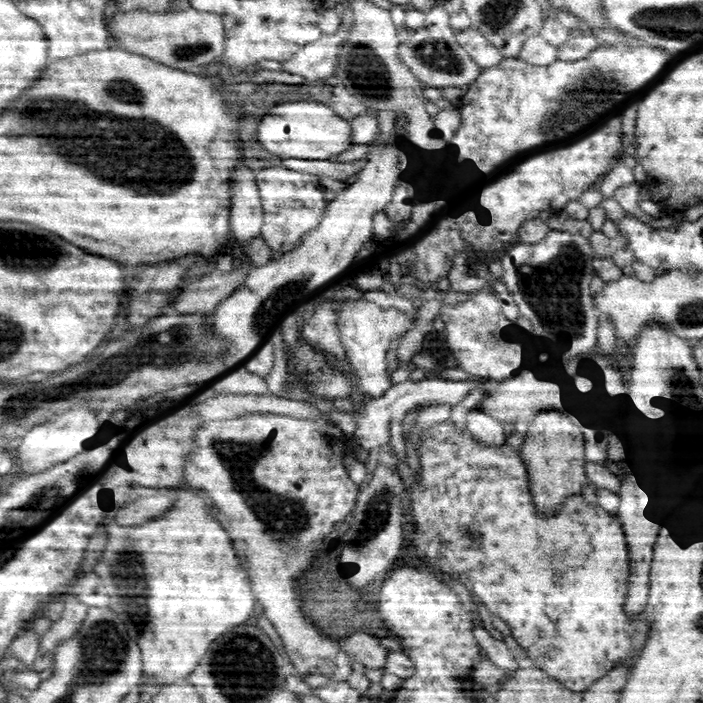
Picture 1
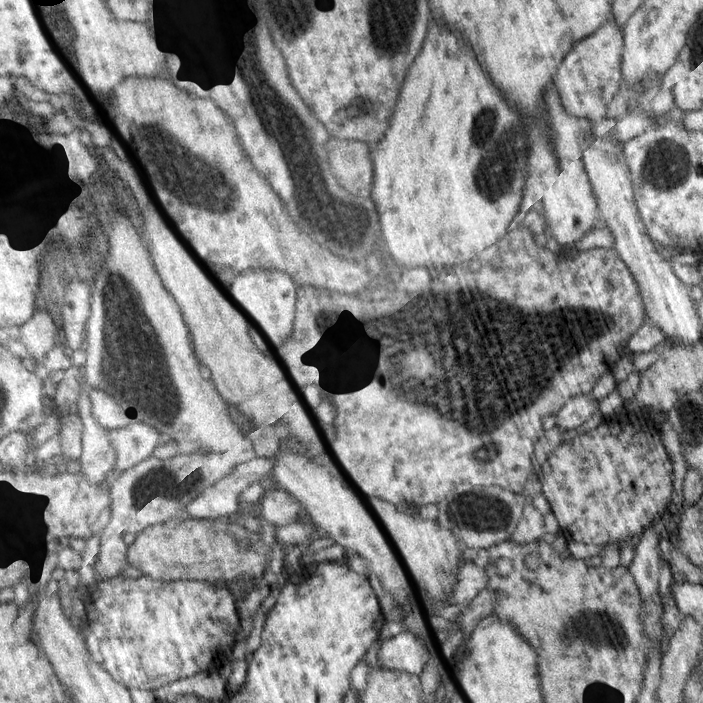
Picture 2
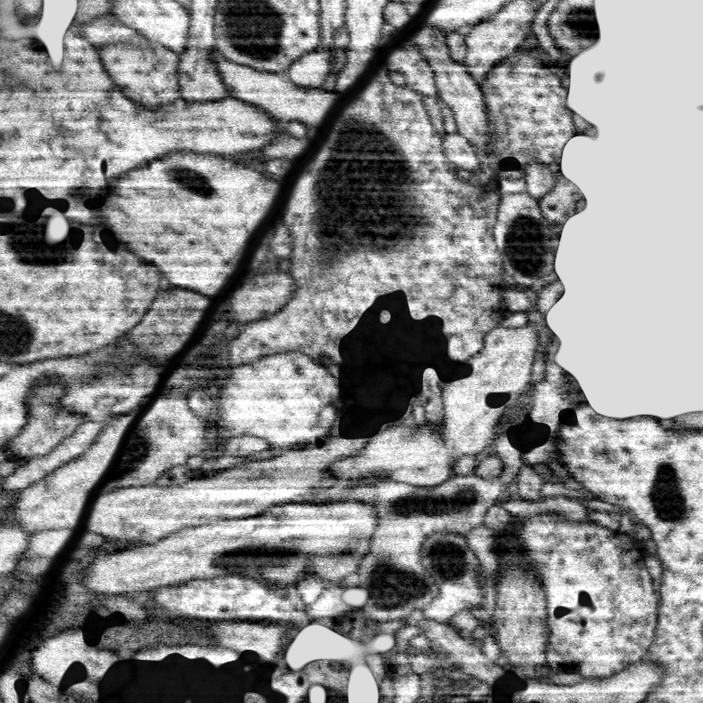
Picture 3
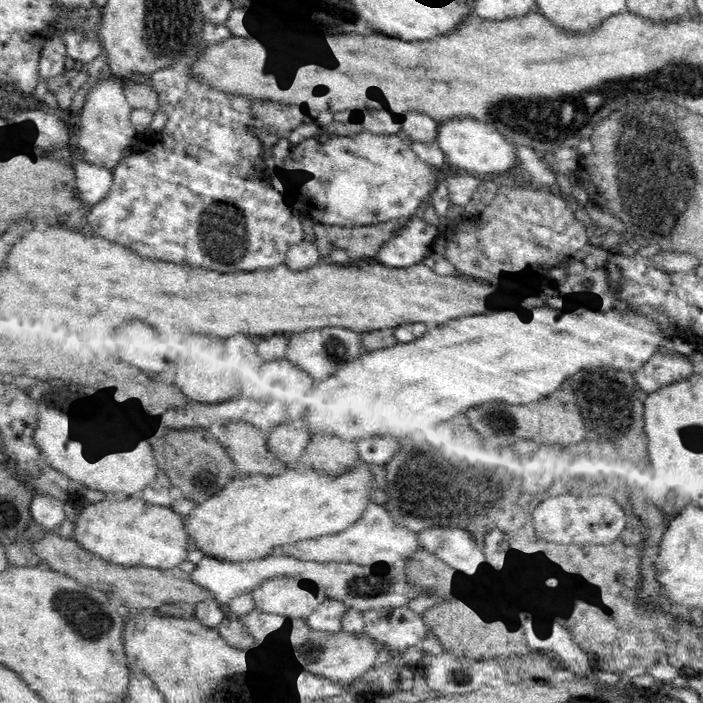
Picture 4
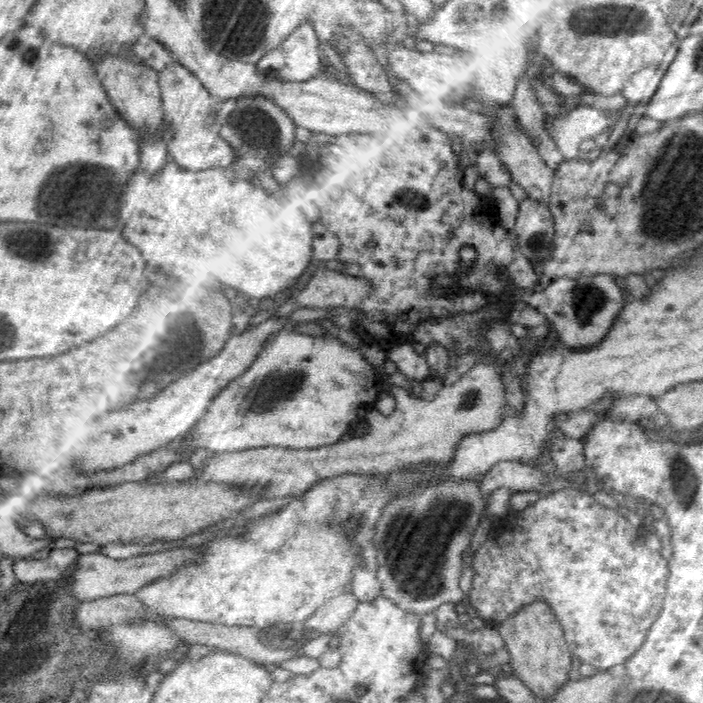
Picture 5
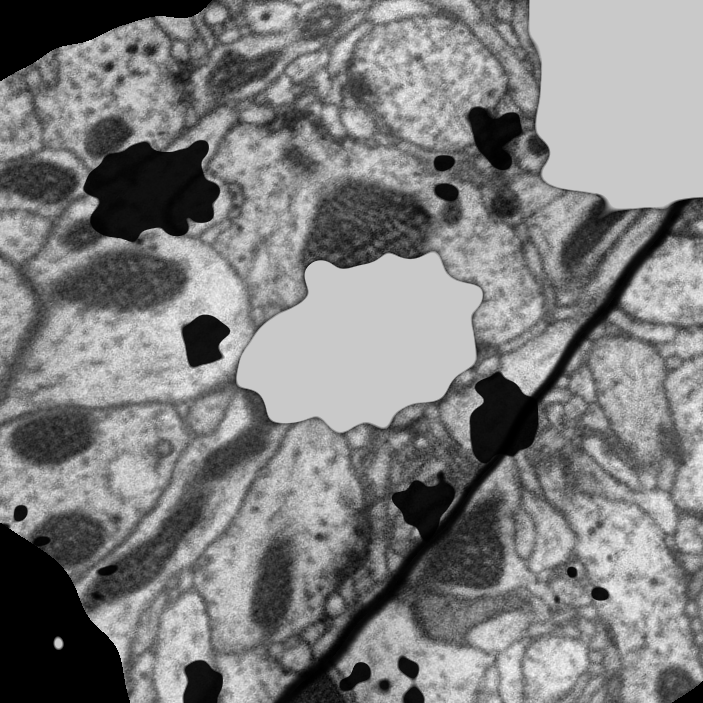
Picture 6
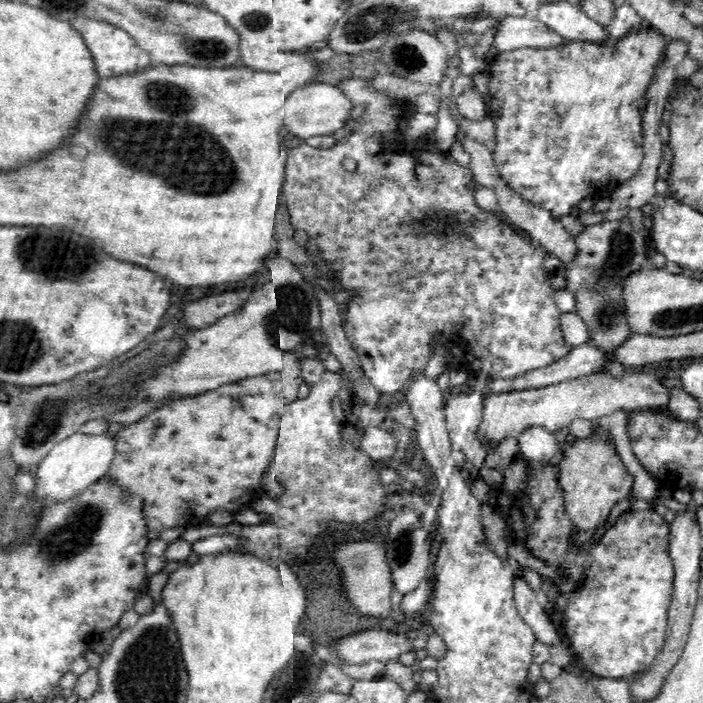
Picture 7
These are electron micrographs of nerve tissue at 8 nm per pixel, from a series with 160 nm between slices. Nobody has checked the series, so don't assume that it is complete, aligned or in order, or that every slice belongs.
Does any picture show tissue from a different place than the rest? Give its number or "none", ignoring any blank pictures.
4

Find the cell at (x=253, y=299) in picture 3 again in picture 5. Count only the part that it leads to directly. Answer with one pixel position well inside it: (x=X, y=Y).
(x=326, y=290)

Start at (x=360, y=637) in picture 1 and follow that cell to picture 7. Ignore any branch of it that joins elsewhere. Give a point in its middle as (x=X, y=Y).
(x=379, y=646)

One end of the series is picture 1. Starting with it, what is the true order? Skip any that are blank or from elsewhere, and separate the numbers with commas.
1, 7, 6, 2, 3, 5

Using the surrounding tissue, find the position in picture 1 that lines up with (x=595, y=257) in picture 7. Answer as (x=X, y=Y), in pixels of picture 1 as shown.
(x=548, y=258)

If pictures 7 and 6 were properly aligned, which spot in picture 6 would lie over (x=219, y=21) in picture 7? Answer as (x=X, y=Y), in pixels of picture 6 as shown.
(x=70, y=153)

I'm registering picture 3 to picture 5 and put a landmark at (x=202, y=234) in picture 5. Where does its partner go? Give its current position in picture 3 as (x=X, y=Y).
(x=227, y=240)

